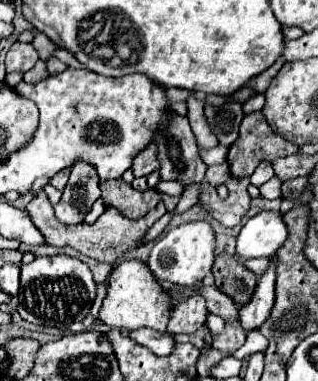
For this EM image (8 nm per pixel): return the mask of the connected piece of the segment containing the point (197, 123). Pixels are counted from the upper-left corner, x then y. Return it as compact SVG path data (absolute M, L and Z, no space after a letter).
M190 94L186 98L186 104L188 104L188 120L190 120L190 126L198 140L198 146L200 148L218 146L218 140L214 138L214 134L206 122L206 116L204 116L204 102L198 100L194 94Z

